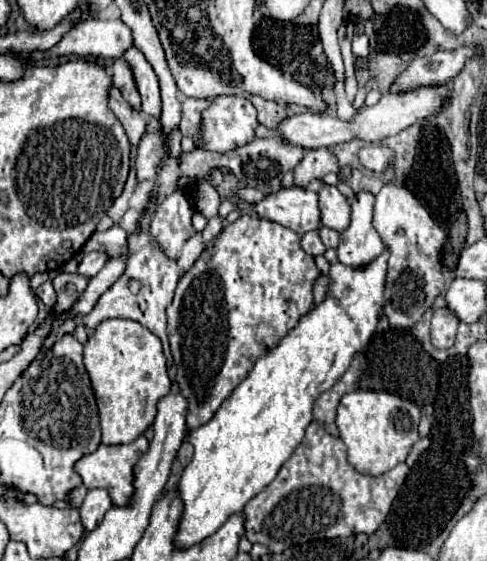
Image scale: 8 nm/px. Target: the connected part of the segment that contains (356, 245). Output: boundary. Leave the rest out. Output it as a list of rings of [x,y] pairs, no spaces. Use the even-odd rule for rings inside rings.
[[[363,191],[355,195],[351,205],[351,225],[345,229],[345,233],[341,233],[341,243],[337,247],[337,259],[347,267],[365,267],[385,249],[379,233],[371,225],[373,201],[375,197]]]

